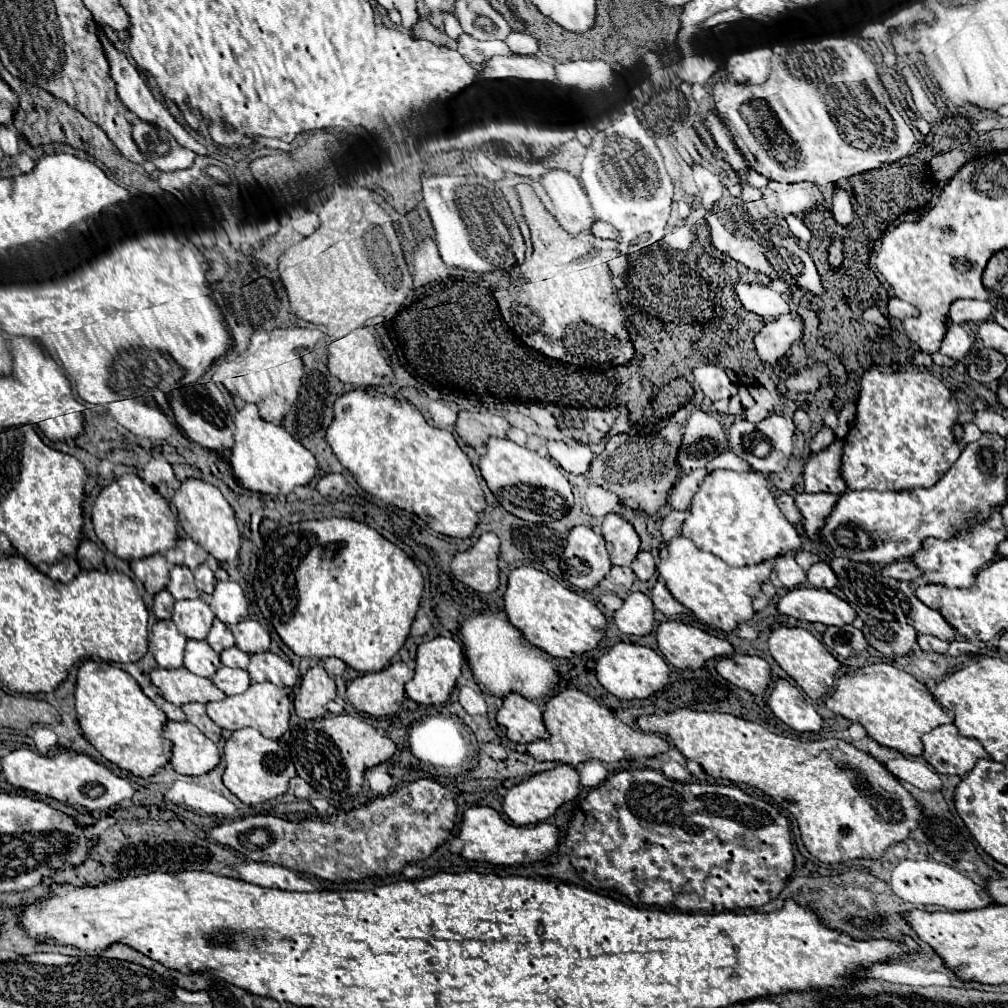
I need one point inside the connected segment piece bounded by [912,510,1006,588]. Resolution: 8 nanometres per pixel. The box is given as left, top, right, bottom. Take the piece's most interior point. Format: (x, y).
(955, 563)

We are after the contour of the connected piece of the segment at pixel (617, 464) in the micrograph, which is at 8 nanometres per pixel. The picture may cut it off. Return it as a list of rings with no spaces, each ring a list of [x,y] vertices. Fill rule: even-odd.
[[[676,422],[666,424],[662,430],[652,434],[614,434],[606,442],[606,448],[592,460],[590,470],[586,472],[586,480],[592,486],[600,486],[624,500],[634,500],[638,510],[662,518],[662,508],[668,504],[668,494],[674,484],[680,480],[682,472],[678,472],[678,448],[682,444],[682,426]]]

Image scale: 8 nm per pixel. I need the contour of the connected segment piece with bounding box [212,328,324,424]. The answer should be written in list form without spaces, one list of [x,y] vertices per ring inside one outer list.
[[[286,328],[286,330],[272,330],[272,332],[256,332],[254,336],[252,336],[252,342],[250,342],[250,346],[248,346],[248,350],[246,352],[238,352],[236,350],[236,346],[234,346],[234,338],[232,338],[233,344],[229,352],[219,358],[214,363],[214,374],[212,374],[212,380],[218,384],[224,384],[224,388],[232,394],[232,396],[240,396],[244,402],[252,402],[252,404],[256,404],[258,408],[260,408],[260,416],[264,418],[264,420],[268,420],[268,422],[274,422],[274,424],[278,424],[286,414],[288,414],[288,410],[294,406],[294,402],[296,402],[296,398],[298,398],[298,390],[300,390],[300,384],[302,384],[302,374],[304,374],[304,364],[302,364],[302,358],[300,358],[300,350],[308,350],[310,346],[316,346],[316,342],[322,338],[324,334],[318,330],[318,328]]]

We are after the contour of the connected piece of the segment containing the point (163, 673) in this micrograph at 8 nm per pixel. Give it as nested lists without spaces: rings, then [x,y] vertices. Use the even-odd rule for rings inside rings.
[[[184,666],[166,670],[166,668],[154,668],[150,672],[150,680],[154,686],[160,688],[160,694],[176,704],[188,704],[188,702],[202,702],[208,704],[212,700],[222,700],[226,694],[216,688],[216,684],[210,678],[196,676],[188,672]]]

